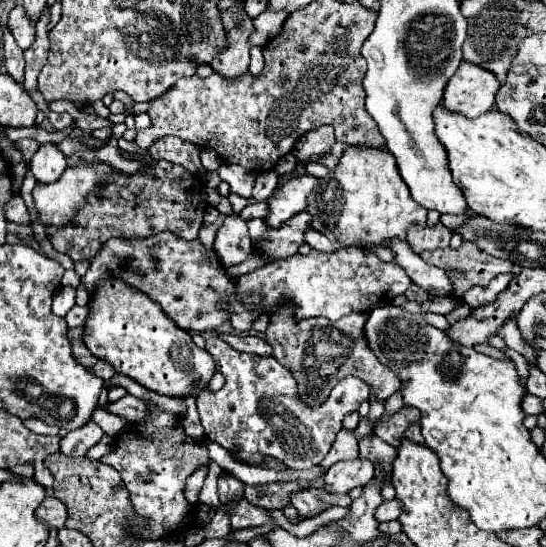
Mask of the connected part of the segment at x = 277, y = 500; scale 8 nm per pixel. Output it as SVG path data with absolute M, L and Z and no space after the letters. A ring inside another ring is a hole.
M319 478L315 484L309 482L287 482L287 484L257 484L257 486L245 486L245 498L253 502L255 506L261 506L265 510L283 510L289 502L289 494L293 490L303 488L323 488L323 478Z

